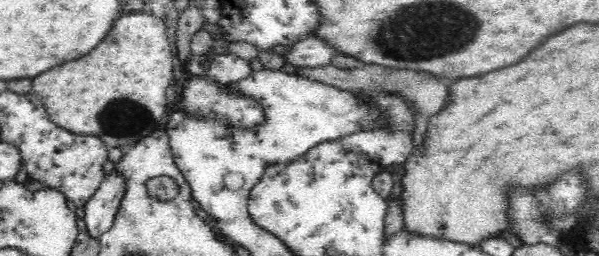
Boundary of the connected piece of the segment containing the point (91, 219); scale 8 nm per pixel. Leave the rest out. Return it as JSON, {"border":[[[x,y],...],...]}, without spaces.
{"border":[[[113,171],[105,176],[84,210],[87,234],[99,240],[112,229],[116,213],[125,193],[125,178]]]}

